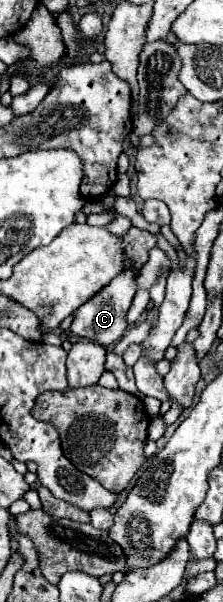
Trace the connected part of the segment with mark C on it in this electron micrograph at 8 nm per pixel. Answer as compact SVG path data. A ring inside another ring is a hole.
M126 269L122 275L118 275L116 279L112 279L110 285L106 285L98 295L94 295L90 301L86 301L82 307L78 307L78 311L74 313L74 321L70 331L74 335L86 337L94 343L100 343L102 347L110 347L114 343L118 343L118 339L124 335L126 331L126 313L128 307L134 299L136 293L136 285L134 285L134 273L130 269Z

